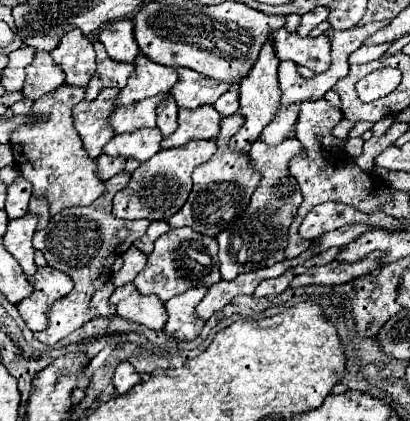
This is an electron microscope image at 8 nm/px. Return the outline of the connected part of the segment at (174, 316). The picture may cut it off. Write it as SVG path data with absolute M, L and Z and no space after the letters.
M192 288L184 294L176 294L176 298L170 298L164 304L168 312L164 332L178 340L194 340L204 326L204 320L196 314L196 306L206 296L206 292L208 288Z

